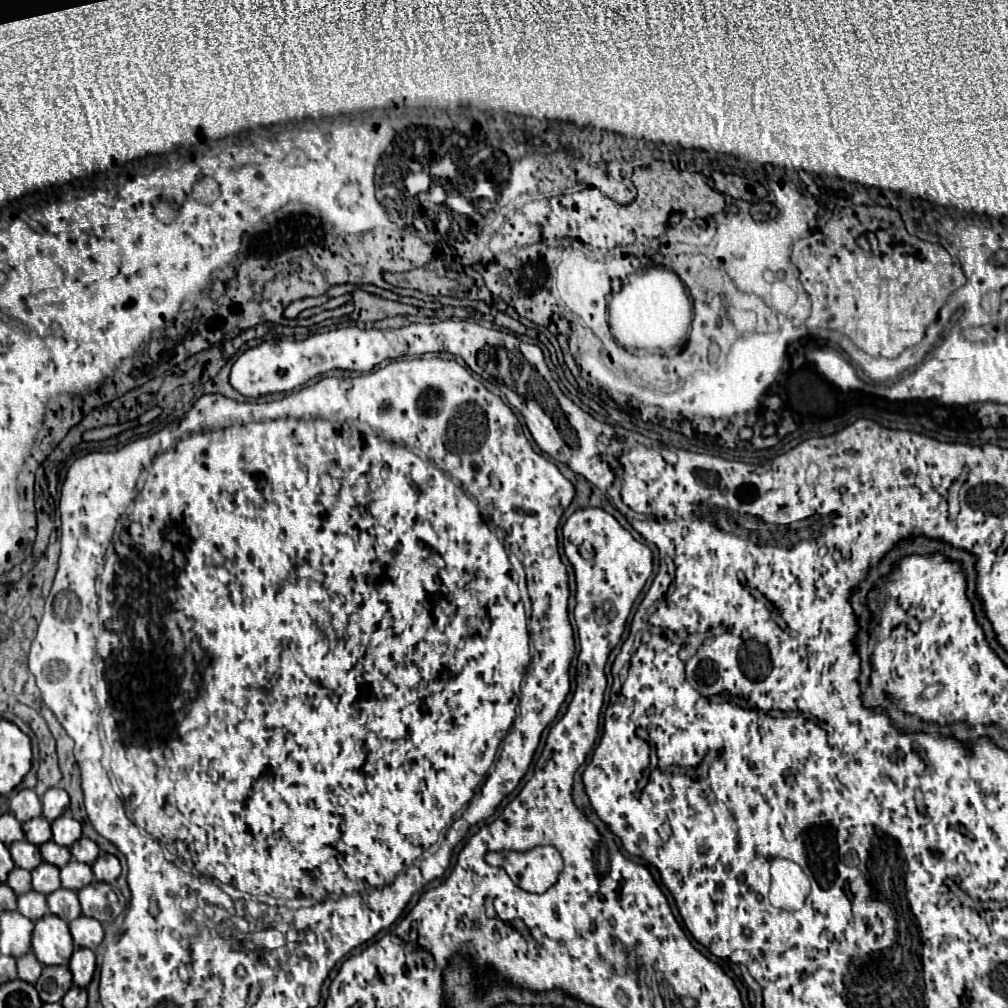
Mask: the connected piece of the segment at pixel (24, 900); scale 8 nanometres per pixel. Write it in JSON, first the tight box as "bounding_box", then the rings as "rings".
{"bounding_box":[18,891,48,921],"rings":[[[28,891],[28,893],[20,895],[20,897],[18,897],[18,911],[20,911],[24,917],[32,919],[32,921],[40,919],[42,915],[48,913],[46,895],[36,893],[36,891]]]}

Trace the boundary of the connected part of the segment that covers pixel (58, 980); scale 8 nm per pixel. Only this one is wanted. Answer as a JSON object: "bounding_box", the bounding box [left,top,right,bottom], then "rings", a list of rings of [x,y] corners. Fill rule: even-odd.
{"bounding_box":[34,965,72,1003],"rings":[[[50,965],[50,967],[44,967],[40,979],[34,985],[44,1003],[56,1003],[56,1001],[62,1001],[66,991],[72,987],[72,973],[68,965],[60,965],[60,967]]]}

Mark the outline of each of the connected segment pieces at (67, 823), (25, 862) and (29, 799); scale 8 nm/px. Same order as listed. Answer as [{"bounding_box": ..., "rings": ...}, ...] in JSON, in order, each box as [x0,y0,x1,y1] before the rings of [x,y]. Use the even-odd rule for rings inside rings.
[{"bounding_box":[52,815,82,847],"rings":[[[60,815],[56,821],[52,821],[52,835],[58,845],[70,847],[74,841],[82,835],[82,825],[72,815]]]},{"bounding_box":[10,839,42,871],"rings":[[[26,839],[18,841],[18,843],[12,843],[10,845],[10,855],[12,855],[16,867],[28,869],[28,871],[32,871],[34,867],[38,867],[42,863],[40,847],[34,845],[34,843],[28,843]]]},{"bounding_box":[10,789,42,823],"rings":[[[20,789],[10,799],[10,811],[20,823],[26,823],[28,819],[42,815],[42,805],[40,805],[38,795],[32,789]]]}]

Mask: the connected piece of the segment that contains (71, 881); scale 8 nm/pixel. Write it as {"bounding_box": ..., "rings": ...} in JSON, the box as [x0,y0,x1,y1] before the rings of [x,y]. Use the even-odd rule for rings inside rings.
{"bounding_box":[60,859,94,891],"rings":[[[70,859],[60,869],[60,879],[62,879],[62,887],[66,887],[70,891],[80,891],[82,887],[90,885],[90,881],[94,879],[94,873],[92,873],[90,865],[80,863],[76,859]]]}

